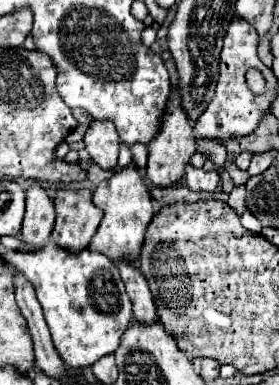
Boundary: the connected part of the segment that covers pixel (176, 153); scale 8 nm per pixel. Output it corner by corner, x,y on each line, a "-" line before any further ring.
178,86
172,88
170,98
168,98
168,106
166,112
162,116
158,134
154,140
148,142
148,166
146,166
146,176
154,186
166,188
176,184
186,172
186,162
190,160
190,156
196,150
196,138
192,132
192,122
186,118
186,114
182,114
182,102
178,102

